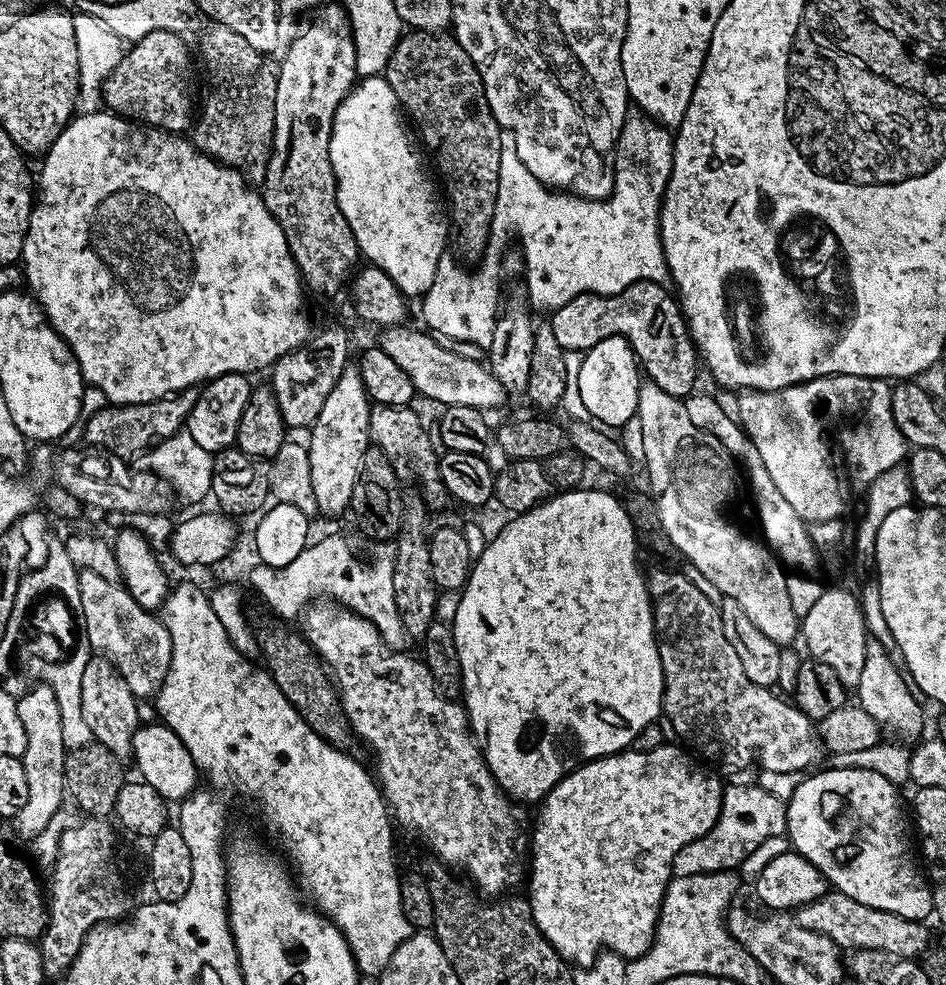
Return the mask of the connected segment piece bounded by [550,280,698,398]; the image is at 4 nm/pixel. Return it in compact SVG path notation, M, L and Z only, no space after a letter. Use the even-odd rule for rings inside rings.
M639 280L625 292L613 296L583 292L581 296L555 309L551 316L552 333L565 353L578 351L583 354L602 342L602 338L623 336L635 352L643 375L662 386L666 394L685 398L691 396L697 387L698 356L682 319L682 309L679 303L674 302L673 293L665 285L656 284L653 280Z

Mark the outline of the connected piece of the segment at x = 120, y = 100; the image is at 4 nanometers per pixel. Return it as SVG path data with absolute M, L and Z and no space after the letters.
M158 30L146 34L135 41L125 51L122 62L108 75L102 89L102 100L111 111L145 126L163 128L166 132L184 134L194 123L194 88L192 92L192 68L194 72L194 56L188 53L180 32Z

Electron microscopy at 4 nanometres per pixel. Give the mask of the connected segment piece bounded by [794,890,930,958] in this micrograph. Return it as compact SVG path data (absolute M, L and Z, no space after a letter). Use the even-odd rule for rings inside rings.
M829 890L816 901L796 908L794 915L799 924L806 926L806 930L814 930L830 938L844 950L869 948L882 950L888 958L916 958L930 948L927 923L907 920L886 910L874 910L874 906L862 906L862 902L854 902L854 898L835 890Z

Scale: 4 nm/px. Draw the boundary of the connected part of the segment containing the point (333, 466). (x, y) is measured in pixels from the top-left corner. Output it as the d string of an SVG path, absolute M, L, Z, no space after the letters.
M349 366L338 378L322 414L318 414L315 424L311 425L312 437L306 440L310 454L310 479L314 481L314 498L320 512L328 516L340 516L349 511L352 503L354 482L360 473L360 460L364 451L370 447L368 434L368 413L370 401L368 391L360 377L360 369Z

